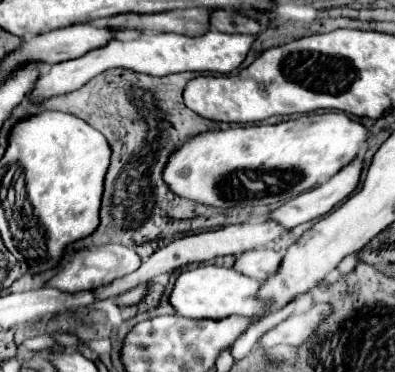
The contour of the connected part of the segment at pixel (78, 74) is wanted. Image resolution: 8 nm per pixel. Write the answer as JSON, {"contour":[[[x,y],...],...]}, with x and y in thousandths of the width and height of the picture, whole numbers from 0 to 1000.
{"contour":[[[529,83],[524,94],[509,94],[509,99],[473,99],[473,94],[443,94],[443,89],[362,89],[362,94],[347,94],[342,105],[281,105],[266,126],[246,126],[246,137],[225,137],[210,153],[175,159],[170,169],[124,175],[94,212],[78,255],[84,255],[84,272],[109,272],[134,255],[159,255],[159,250],[200,239],[256,191],[291,185],[291,180],[387,202],[387,207],[418,207],[418,202],[463,196],[463,191],[575,202],[615,169],[641,110],[646,99],[635,94],[570,94],[554,83]]]}

